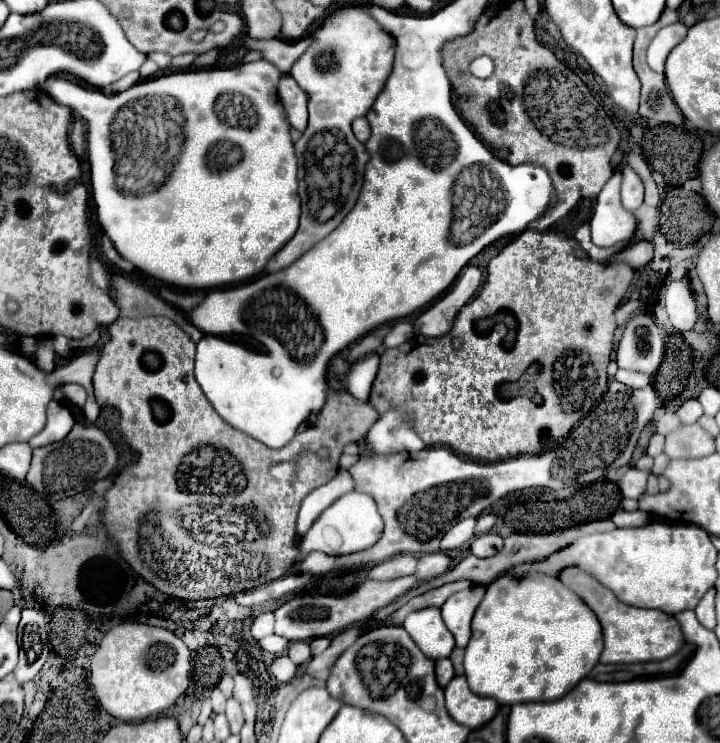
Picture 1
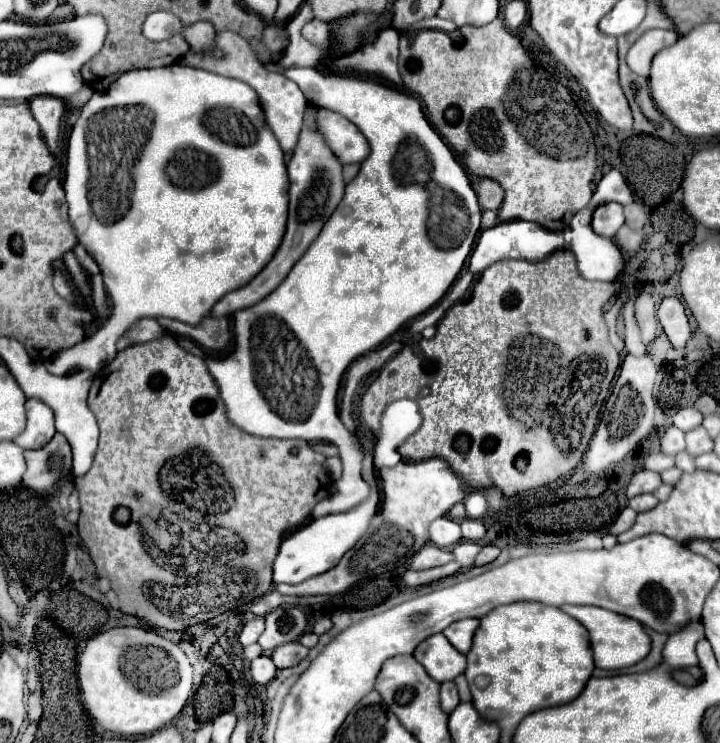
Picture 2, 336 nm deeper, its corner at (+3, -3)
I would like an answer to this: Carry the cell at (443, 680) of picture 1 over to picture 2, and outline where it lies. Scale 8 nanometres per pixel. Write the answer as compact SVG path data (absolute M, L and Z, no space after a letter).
M455 682L441 684L441 708L443 708L443 712L451 714L457 704L459 704L459 694L457 694Z

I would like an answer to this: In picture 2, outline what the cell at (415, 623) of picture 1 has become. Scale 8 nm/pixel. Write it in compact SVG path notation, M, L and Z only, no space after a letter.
M443 634L423 640L415 648L413 656L427 670L427 674L439 684L455 680L459 674L465 672L465 654L457 652L449 644L449 640L445 640Z

